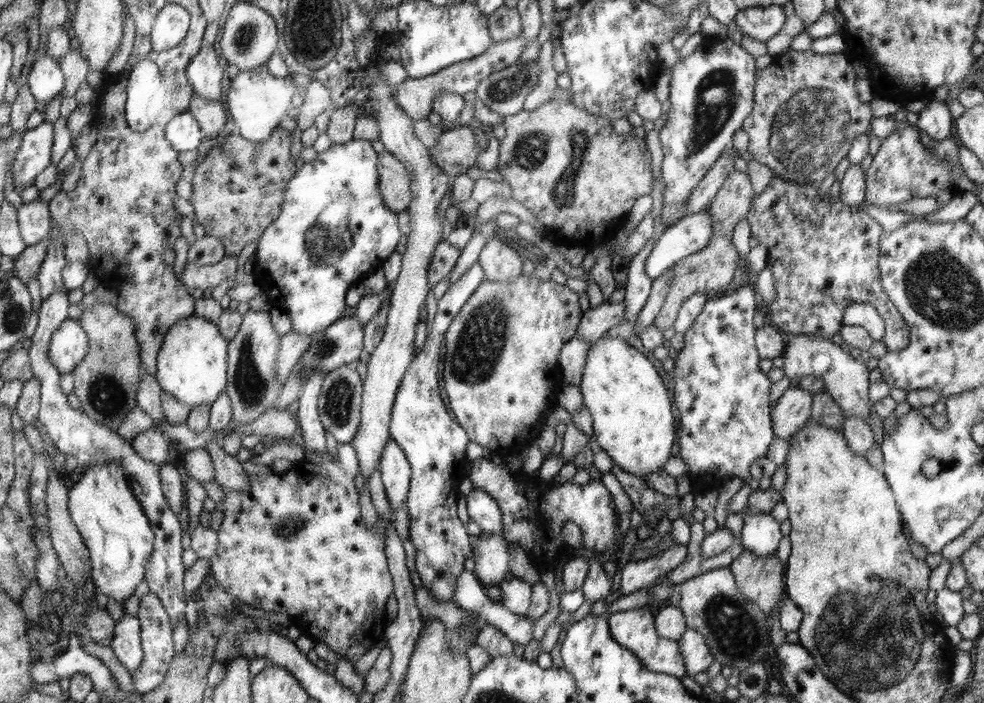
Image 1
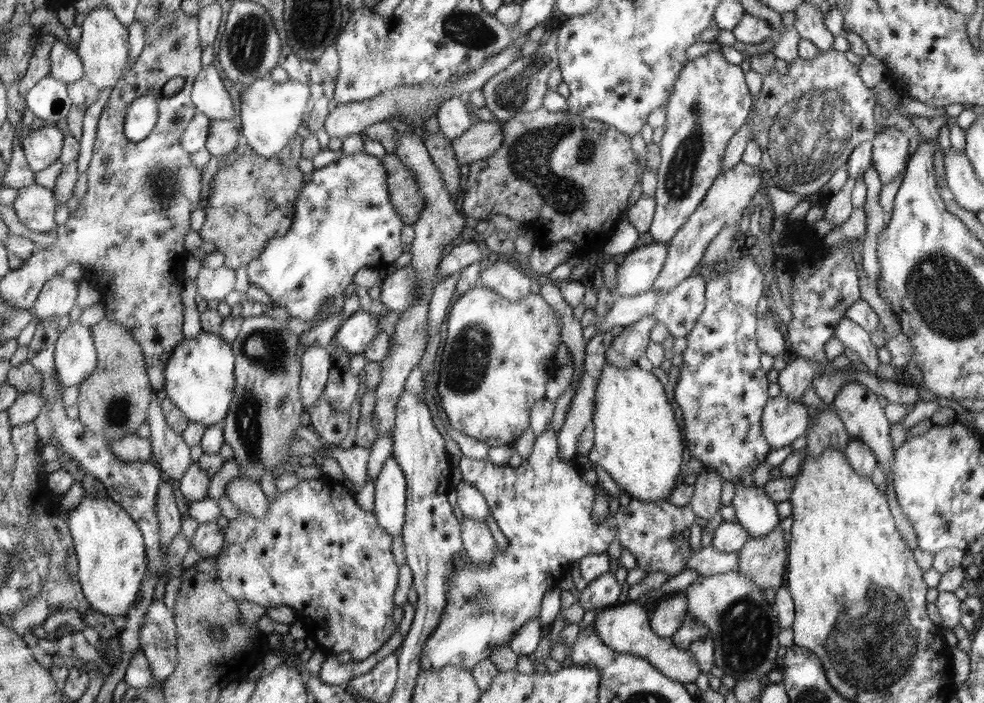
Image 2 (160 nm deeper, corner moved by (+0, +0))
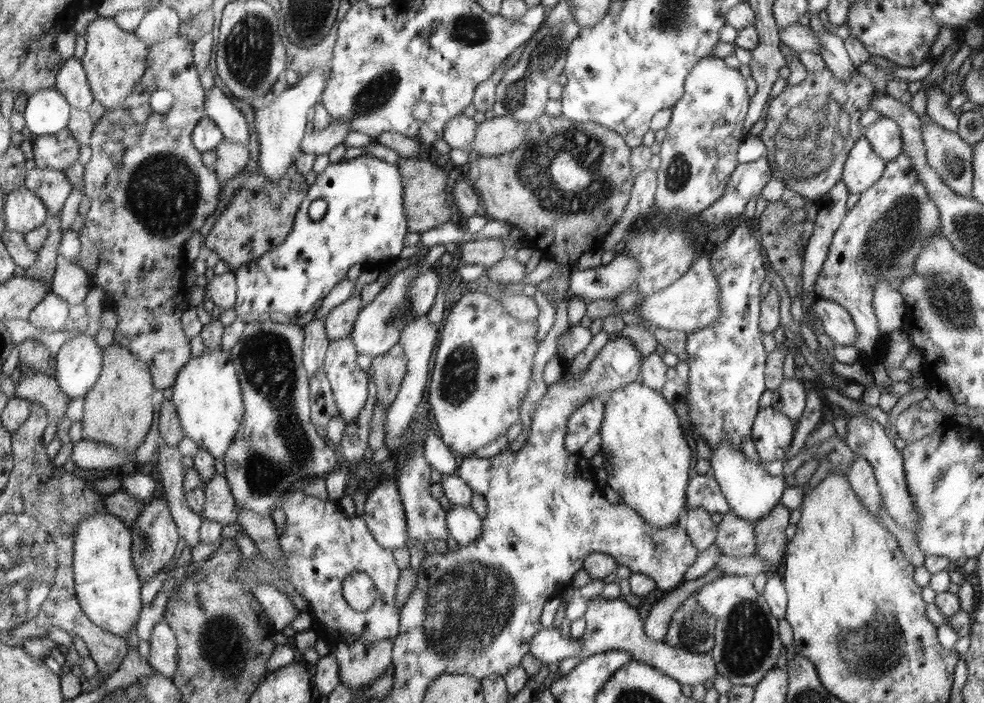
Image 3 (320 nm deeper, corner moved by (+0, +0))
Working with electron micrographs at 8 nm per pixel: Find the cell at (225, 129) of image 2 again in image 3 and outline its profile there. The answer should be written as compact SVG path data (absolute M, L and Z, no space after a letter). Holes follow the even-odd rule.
M224 139L215 150L218 154L214 173L222 184L226 184L231 178L238 176L242 170L246 170L250 162L250 151L243 144L236 144Z

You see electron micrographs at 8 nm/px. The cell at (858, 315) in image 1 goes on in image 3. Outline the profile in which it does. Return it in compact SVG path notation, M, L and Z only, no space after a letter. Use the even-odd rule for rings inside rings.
M902 152L885 164L879 181L860 195L836 230L813 289L817 298L836 302L851 315L857 330L853 346L859 354L858 361L868 368L871 360L884 358L886 352L886 344L881 343L876 312L872 308L874 285L882 278L897 290L906 277L914 275L918 254L922 253L922 247L932 239L939 226L938 207L915 172L912 159Z

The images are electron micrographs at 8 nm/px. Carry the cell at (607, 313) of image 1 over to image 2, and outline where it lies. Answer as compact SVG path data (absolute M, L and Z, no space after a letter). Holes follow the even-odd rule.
M693 273L666 294L651 289L643 294L620 297L608 314L604 317L596 317L594 323L599 328L599 332L609 332L614 326L627 327L648 315L654 315L654 319L665 326L673 337L685 337L704 313L706 282L705 274Z

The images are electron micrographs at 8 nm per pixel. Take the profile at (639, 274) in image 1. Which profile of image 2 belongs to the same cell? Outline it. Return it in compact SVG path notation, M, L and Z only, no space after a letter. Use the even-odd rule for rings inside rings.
M710 51L689 60L680 71L667 110L665 133L660 141L655 213L650 225L652 243L668 243L701 205L707 190L721 173L728 142L745 123L755 98L744 81L740 65L728 63L721 51Z

